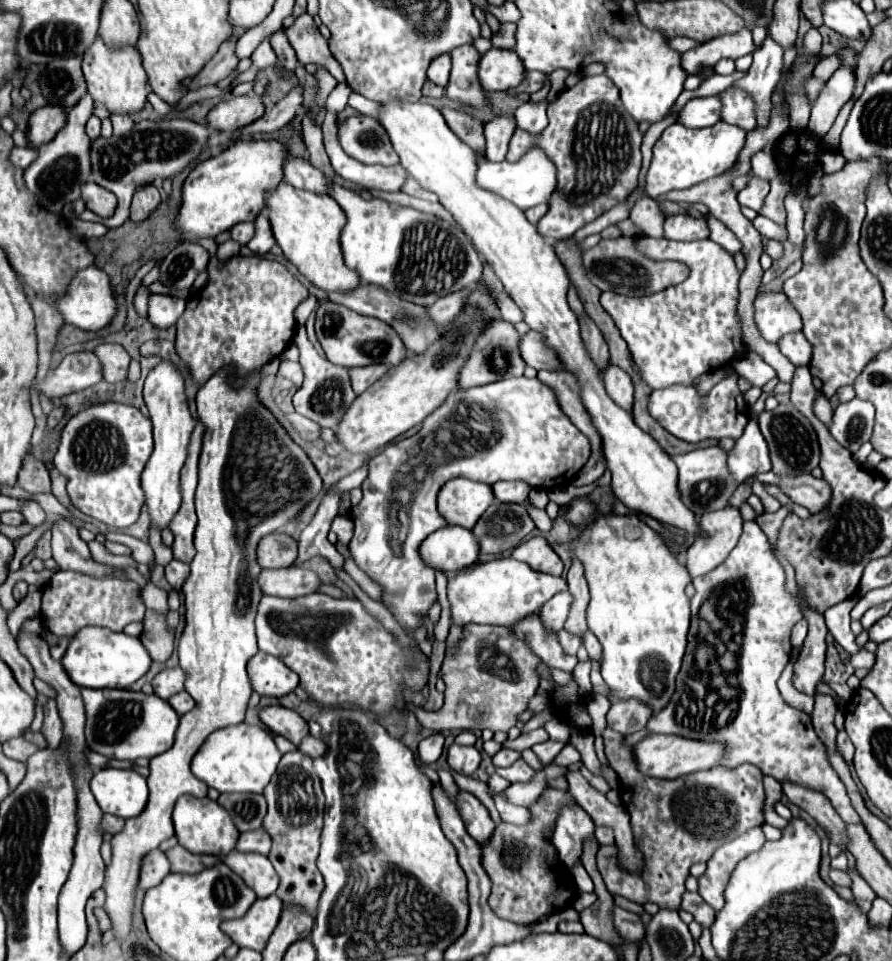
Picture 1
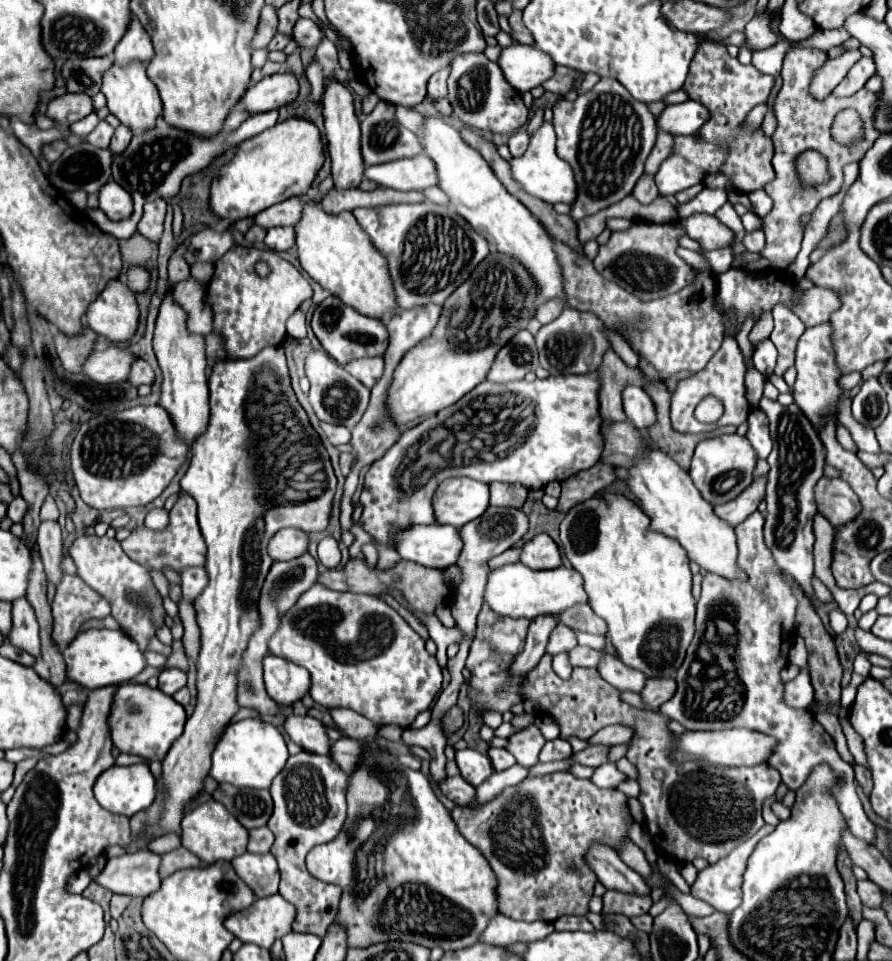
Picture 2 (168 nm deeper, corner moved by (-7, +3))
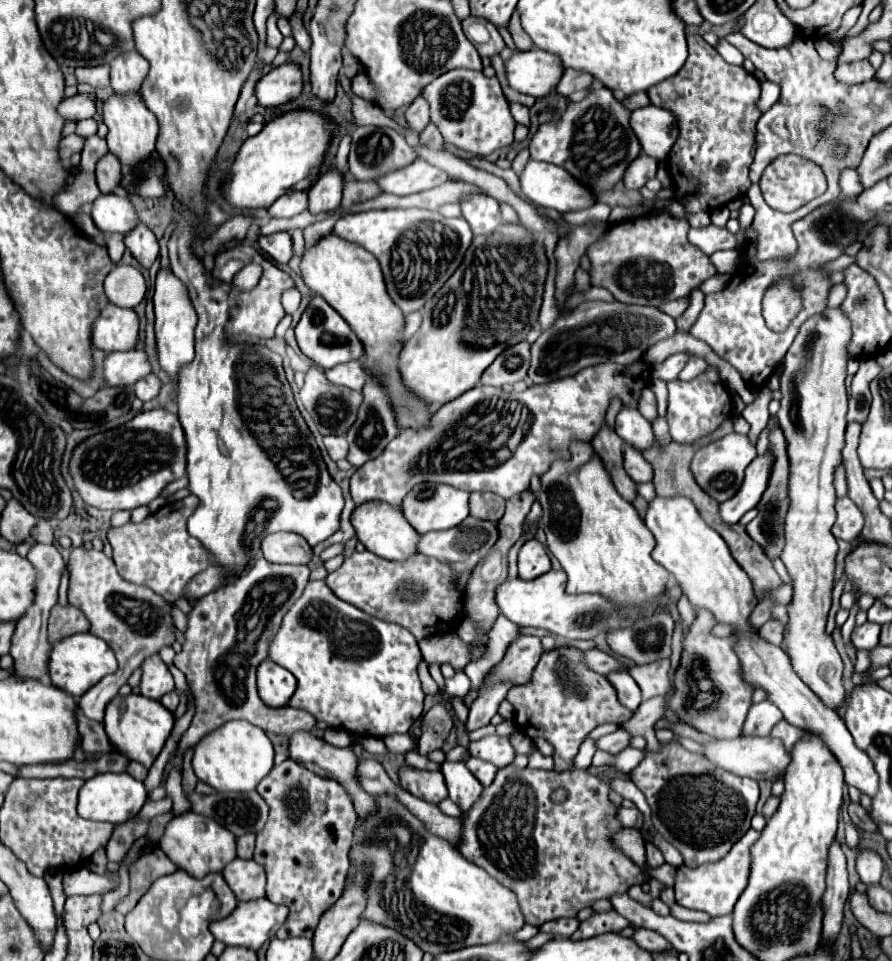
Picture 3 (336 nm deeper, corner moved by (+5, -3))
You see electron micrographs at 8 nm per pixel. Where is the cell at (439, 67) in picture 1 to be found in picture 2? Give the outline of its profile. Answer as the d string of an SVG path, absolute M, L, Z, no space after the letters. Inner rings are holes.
M442 68L440 72L436 72L430 82L428 82L428 96L430 98L442 98L448 94L446 90L446 80L450 76L450 68Z

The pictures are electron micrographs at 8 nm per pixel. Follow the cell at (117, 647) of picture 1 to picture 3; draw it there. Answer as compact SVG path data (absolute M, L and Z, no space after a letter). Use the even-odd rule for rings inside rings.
M86 632L86 634L76 634L72 638L64 638L54 644L50 652L48 674L50 674L50 682L56 688L72 694L74 698L80 698L98 680L102 680L106 674L112 674L116 668L118 668L118 662L114 652L108 648L108 644Z

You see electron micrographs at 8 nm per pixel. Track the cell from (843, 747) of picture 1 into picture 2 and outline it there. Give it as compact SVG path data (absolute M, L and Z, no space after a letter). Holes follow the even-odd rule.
M854 764L854 772L856 772L856 780L862 784L864 792L868 794L872 790L872 776L870 776L870 770L860 766L860 764Z

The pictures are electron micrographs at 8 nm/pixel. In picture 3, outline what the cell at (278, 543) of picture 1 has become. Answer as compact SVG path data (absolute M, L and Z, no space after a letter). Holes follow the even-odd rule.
M294 532L268 534L262 542L262 554L276 564L308 564L312 560L310 544Z

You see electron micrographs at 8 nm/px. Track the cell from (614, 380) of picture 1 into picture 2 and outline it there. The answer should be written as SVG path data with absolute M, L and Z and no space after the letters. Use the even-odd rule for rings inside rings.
M626 386L622 392L622 400L624 400L624 412L628 416L628 420L638 428L638 430L646 430L650 428L652 422L656 422L656 412L654 412L654 404L650 400L650 396L644 392L644 388L638 386Z

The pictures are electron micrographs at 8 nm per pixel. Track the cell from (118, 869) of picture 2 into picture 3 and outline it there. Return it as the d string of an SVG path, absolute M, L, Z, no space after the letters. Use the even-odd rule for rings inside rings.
M78 866L72 868L64 874L62 886L64 886L64 894L66 896L76 896L76 894L104 894L108 890L112 890L112 876L108 874L94 874L90 872L86 866Z

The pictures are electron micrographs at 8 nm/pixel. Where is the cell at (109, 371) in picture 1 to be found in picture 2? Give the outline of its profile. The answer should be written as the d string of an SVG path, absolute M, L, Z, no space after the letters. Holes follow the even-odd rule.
M134 358L128 374L128 382L132 386L140 386L140 384L152 384L152 380L154 380L154 372L148 366L148 362L144 362L142 358Z

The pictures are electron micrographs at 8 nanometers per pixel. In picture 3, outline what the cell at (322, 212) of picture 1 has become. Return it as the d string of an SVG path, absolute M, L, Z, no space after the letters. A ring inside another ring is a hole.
M328 234L316 246L304 252L300 268L306 286L324 296L328 304L352 326L352 330L356 330L358 338L364 342L364 358L360 360L364 372L384 374L384 378L388 378L388 394L392 394L392 410L396 410L396 424L400 426L400 430L420 430L422 426L430 426L430 406L424 406L424 402L416 402L416 398L412 398L412 394L404 390L400 378L398 354L404 346L404 342L400 342L400 334L404 332L404 314L392 302L392 298L388 298L378 260L364 248L346 242L336 234Z

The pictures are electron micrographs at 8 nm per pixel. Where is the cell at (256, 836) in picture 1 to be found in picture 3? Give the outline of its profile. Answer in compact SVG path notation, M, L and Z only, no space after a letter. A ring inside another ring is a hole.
M244 834L244 838L238 838L238 858L250 860L254 854L254 834Z

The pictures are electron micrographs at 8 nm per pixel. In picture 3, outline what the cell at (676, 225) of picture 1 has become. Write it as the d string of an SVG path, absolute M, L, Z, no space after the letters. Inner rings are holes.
M714 224L706 226L706 228L690 228L688 232L688 240L692 244L696 244L704 254L714 254L718 250L734 250L738 240L734 234L730 234L726 228L718 228Z

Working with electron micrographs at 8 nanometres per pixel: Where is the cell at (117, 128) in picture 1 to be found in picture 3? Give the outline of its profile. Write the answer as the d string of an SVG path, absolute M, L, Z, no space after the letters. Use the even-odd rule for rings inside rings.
M106 154L104 158L100 158L100 162L96 164L96 180L100 192L102 194L116 192L120 188L120 174L122 166L114 154Z

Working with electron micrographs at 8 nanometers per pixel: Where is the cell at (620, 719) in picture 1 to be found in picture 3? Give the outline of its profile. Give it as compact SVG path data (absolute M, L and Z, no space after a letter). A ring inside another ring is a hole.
M670 660L652 662L652 666L634 666L630 668L630 676L642 690L642 698L648 700L652 696L666 696L670 690Z

